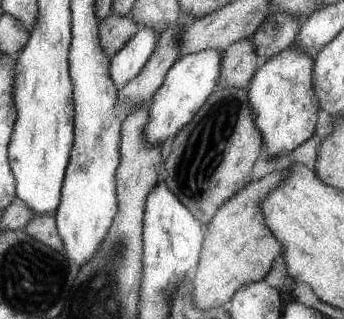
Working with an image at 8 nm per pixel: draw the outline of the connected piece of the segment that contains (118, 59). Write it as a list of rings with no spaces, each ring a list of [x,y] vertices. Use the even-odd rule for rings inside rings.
[[[141,25],[125,47],[111,57],[111,75],[119,91],[144,69],[145,63],[156,52],[158,37],[157,31]]]

